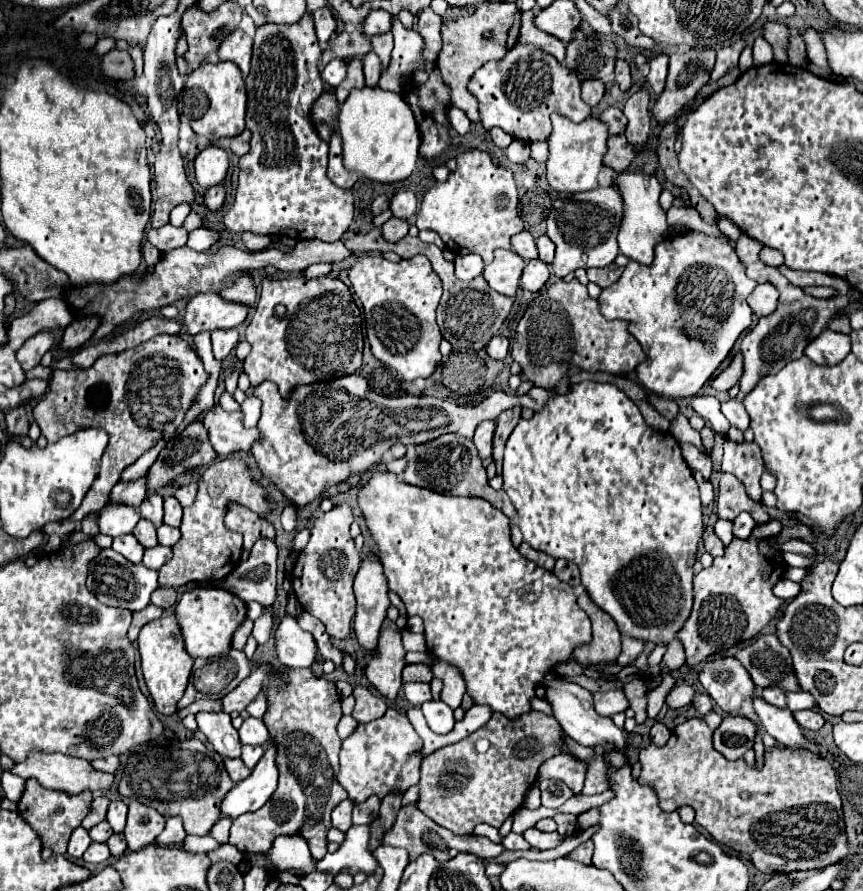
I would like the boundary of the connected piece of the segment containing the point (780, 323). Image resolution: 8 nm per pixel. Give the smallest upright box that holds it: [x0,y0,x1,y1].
[735,235,847,395]

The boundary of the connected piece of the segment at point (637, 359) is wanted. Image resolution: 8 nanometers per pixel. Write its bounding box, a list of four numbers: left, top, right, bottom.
[511,279,645,389]

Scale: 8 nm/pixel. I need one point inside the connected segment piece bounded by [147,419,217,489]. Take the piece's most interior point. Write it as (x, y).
(191, 449)

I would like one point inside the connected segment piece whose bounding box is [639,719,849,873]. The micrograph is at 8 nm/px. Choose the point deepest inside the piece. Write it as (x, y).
(786, 816)

